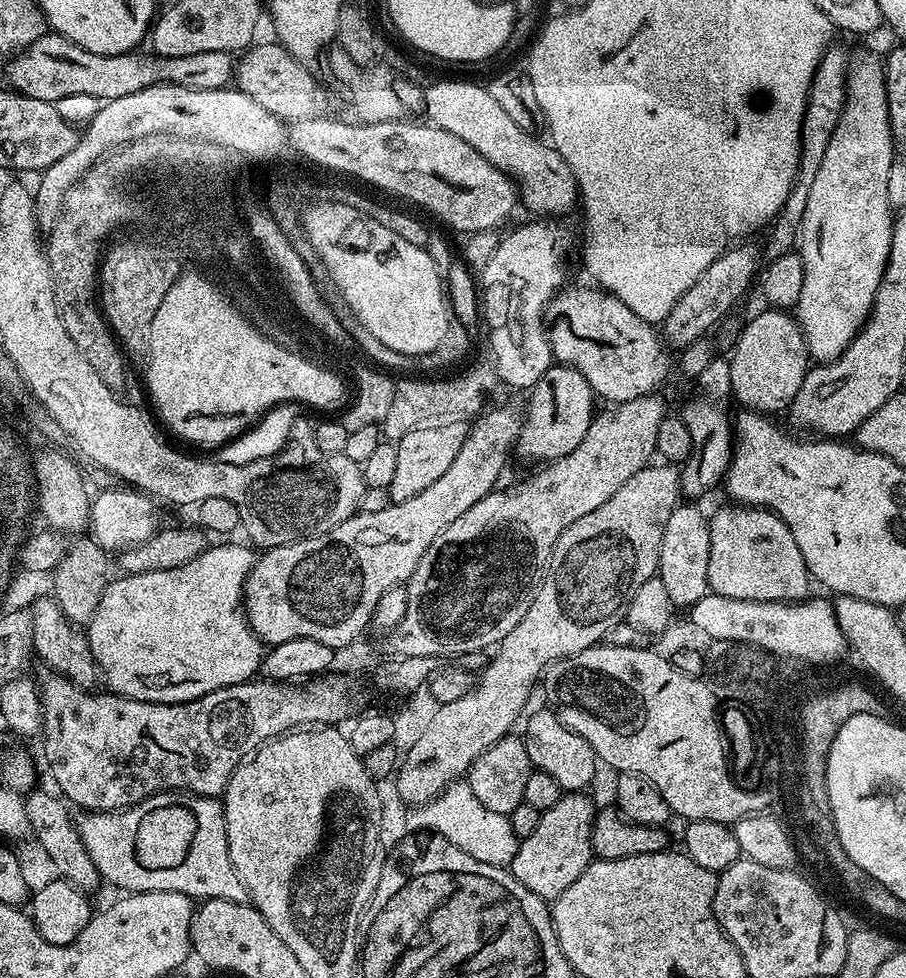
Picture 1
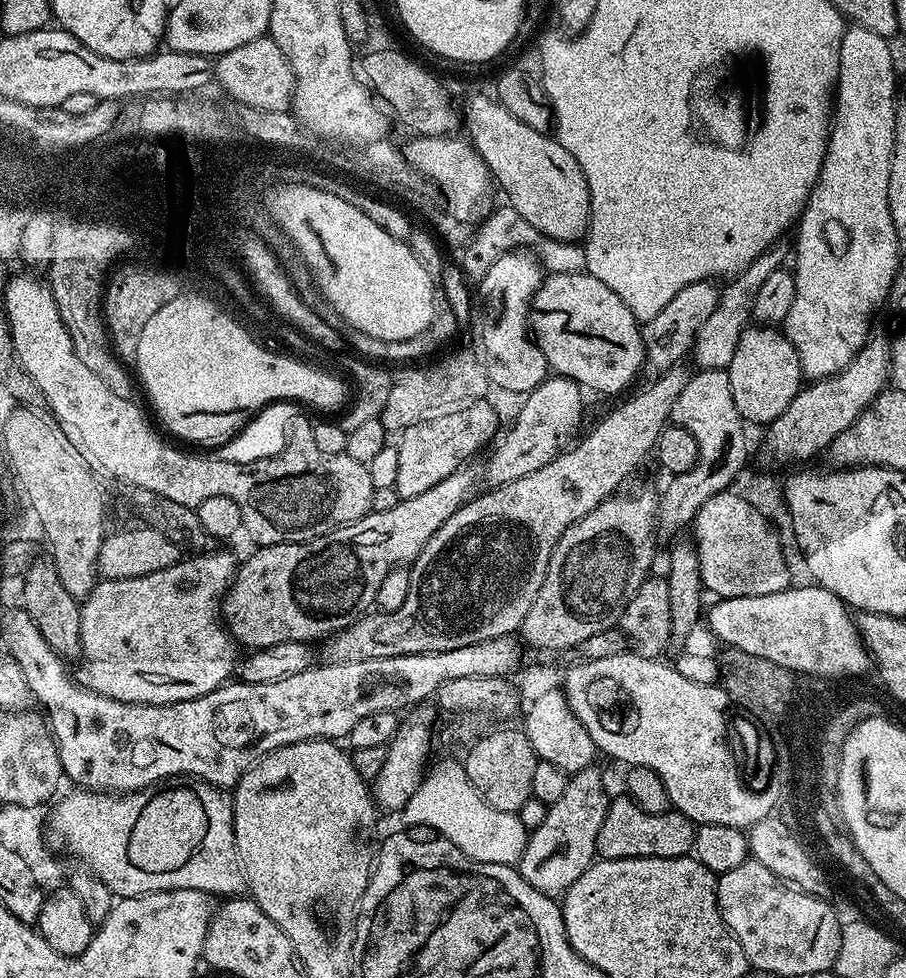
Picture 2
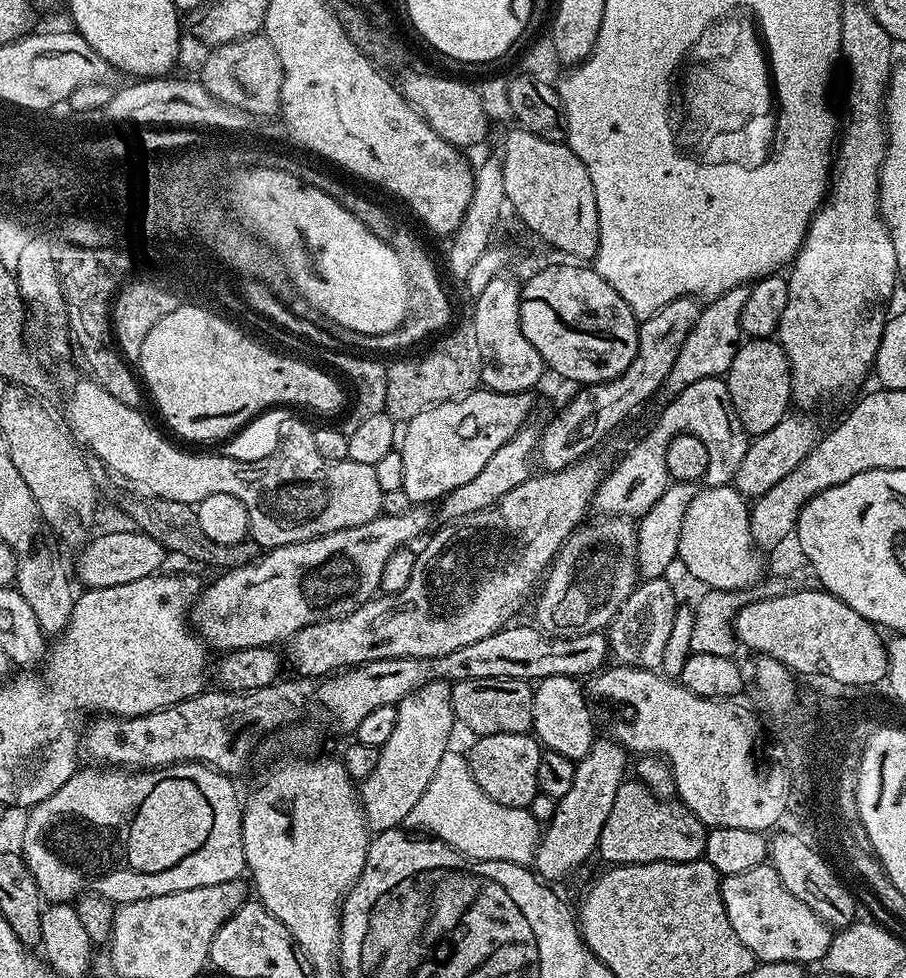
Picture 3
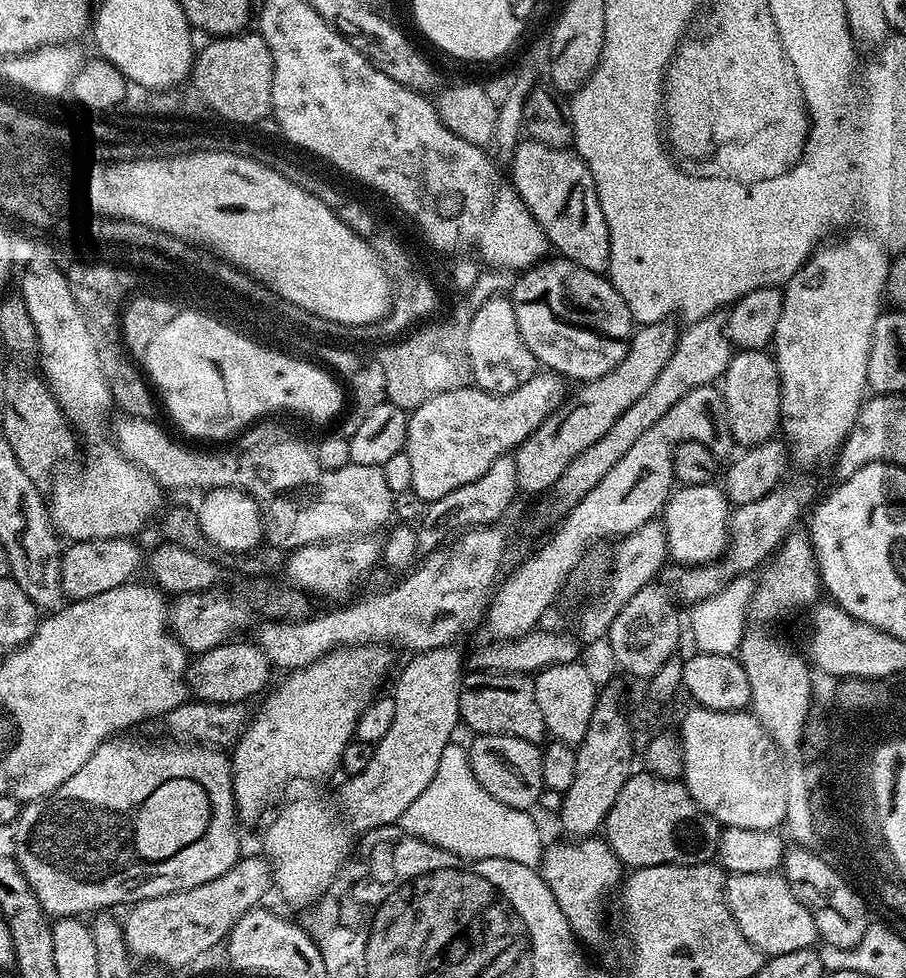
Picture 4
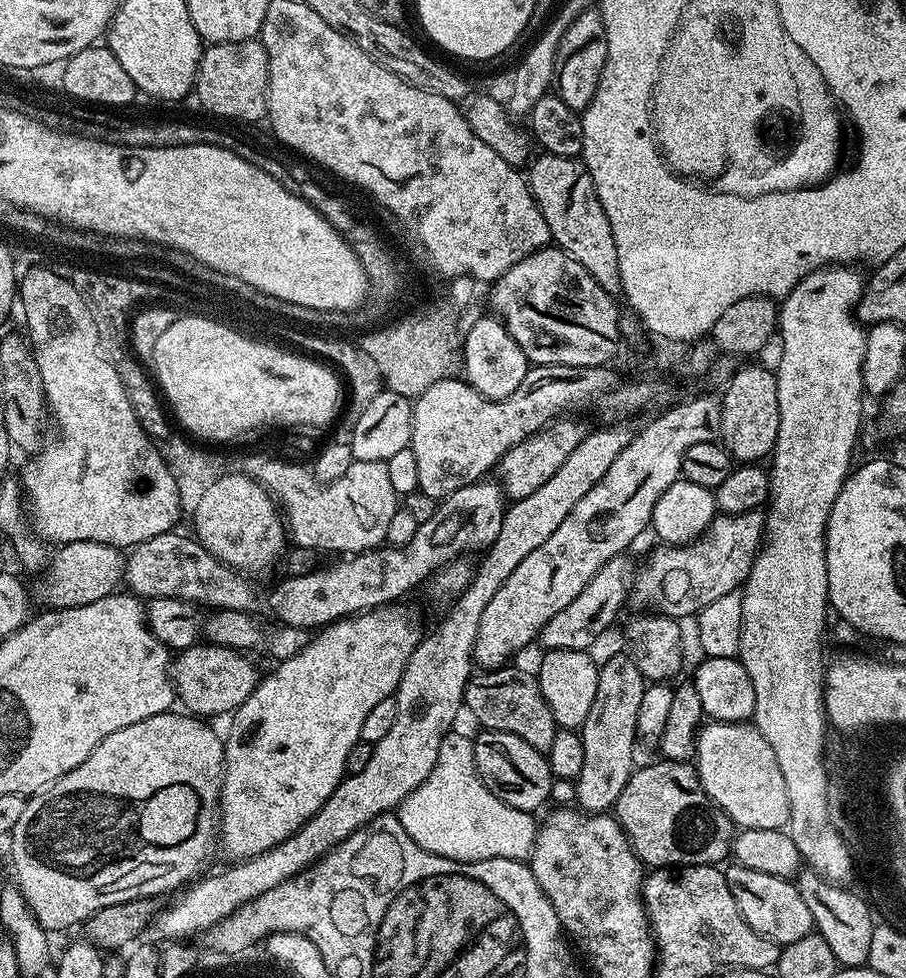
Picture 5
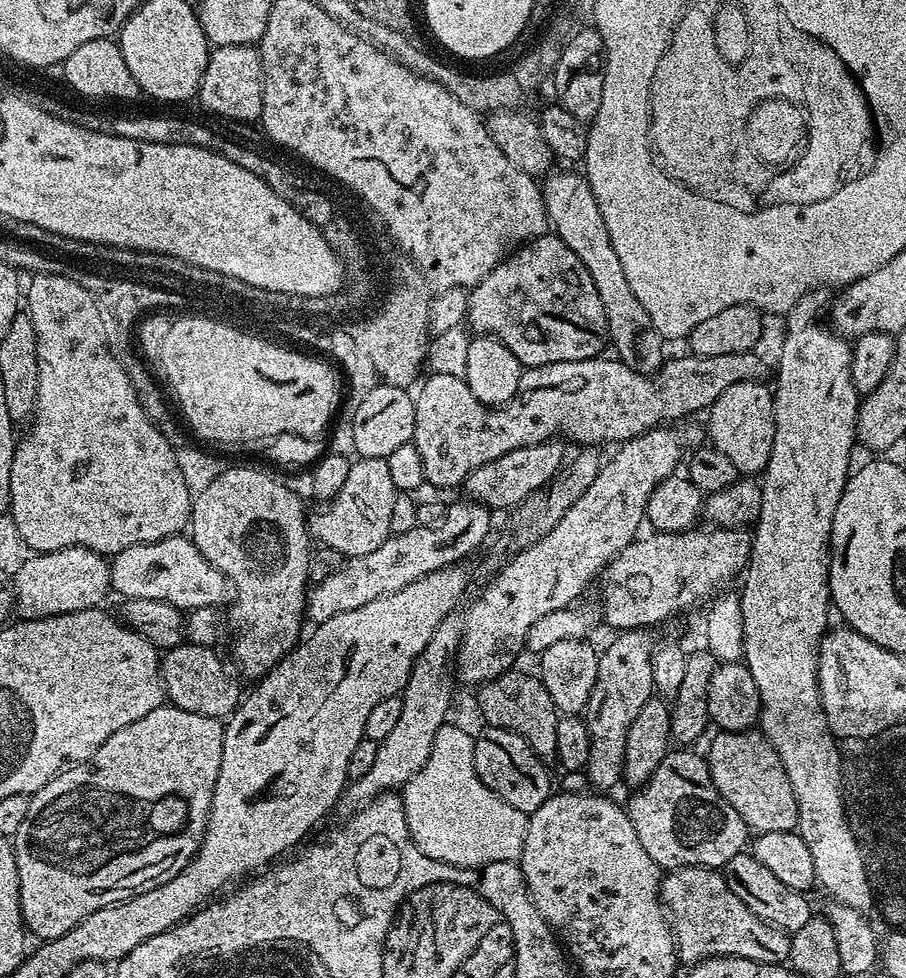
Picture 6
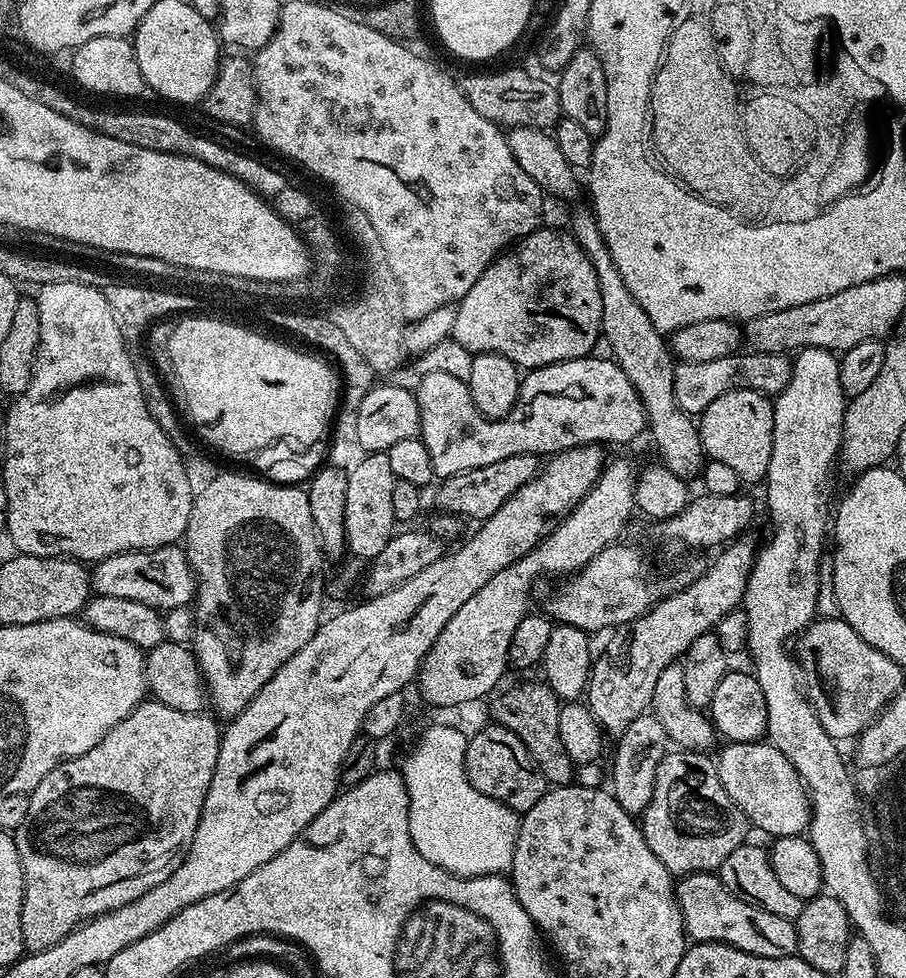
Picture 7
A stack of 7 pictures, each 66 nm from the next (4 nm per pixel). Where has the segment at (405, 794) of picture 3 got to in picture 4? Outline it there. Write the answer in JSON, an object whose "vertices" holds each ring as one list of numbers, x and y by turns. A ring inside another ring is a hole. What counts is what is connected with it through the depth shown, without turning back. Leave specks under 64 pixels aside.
{"vertices":[[449,646,435,648,425,652,417,652,411,657,412,661,400,672,396,680,396,692,391,693,394,702,394,723,390,725,390,731,386,738,379,740,374,745,374,758,370,758,366,770,362,774,354,774,347,777,340,788,339,811,353,833,363,834,391,824,399,824,402,814,410,810,410,805,426,786,438,774,438,762,442,762,442,750,453,743,456,732,456,724,461,723,460,718,460,687,464,685,466,675,466,660,460,657,459,647]]}

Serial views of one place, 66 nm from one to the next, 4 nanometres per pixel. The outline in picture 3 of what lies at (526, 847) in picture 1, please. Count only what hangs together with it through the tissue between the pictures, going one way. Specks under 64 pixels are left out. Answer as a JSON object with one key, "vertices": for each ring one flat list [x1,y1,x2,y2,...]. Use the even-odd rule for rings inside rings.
{"vertices":[[596,738,593,745,590,746,589,753,585,757,576,761,574,770,574,786,566,794,566,798,556,801,556,808,553,810,553,818,543,829,540,843,536,845,536,859,534,861,534,871,541,880,545,882,556,882,563,876,568,876,588,855,597,851,602,826,614,806,614,794,618,794,618,786,623,784,626,779,626,773,629,771,630,759,629,753,621,744,616,743,611,738]]}

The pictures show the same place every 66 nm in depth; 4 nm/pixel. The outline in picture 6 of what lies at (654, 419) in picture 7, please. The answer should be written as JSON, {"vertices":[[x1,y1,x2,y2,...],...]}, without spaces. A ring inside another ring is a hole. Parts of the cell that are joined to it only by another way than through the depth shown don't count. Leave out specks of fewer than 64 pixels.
{"vertices":[[556,170,543,181,544,205,548,211,551,231,562,238,562,242,566,242,566,246,570,246,574,254,578,254,578,262,582,262,582,266,590,274,594,290,598,290,598,299,602,302,602,310,606,314,606,336,610,341,610,348,616,351,613,353,635,372,659,372,660,365,666,359,666,341,654,322,650,322,650,314,646,314,642,302,638,302,638,294,634,294,626,278,626,270,622,270,618,250,614,250,610,230,606,230,606,218,602,218,602,210,598,210,598,202,587,179,579,171,576,172]]}

